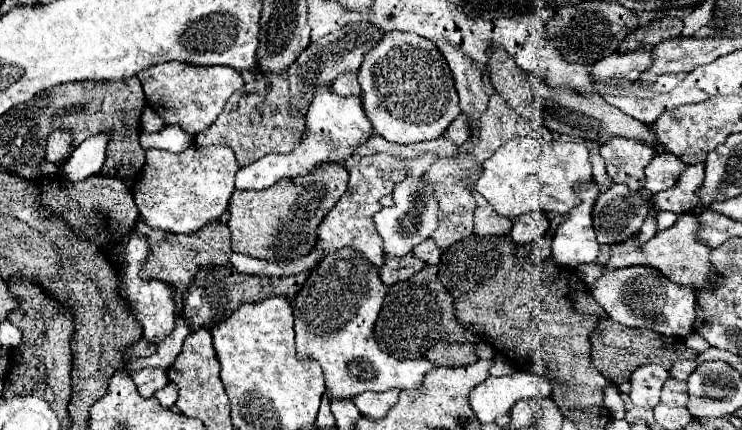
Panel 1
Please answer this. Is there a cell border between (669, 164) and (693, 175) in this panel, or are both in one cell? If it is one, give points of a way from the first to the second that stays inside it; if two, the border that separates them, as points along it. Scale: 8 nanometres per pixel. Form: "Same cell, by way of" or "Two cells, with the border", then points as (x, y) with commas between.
Two cells, with the border (653, 194), (657, 194), (658, 192), (670, 189), (672, 186), (674, 186), (674, 184), (678, 181), (679, 175), (685, 170), (685, 167), (687, 165)

